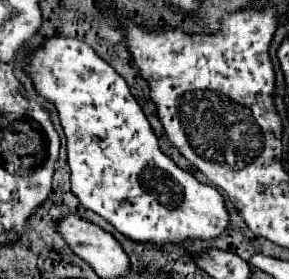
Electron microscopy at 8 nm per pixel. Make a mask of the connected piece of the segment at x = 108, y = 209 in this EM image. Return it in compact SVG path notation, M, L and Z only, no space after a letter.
M62 35L46 39L28 55L22 69L30 75L38 95L50 101L58 111L66 135L72 193L86 209L102 215L126 237L134 241L150 241L154 245L212 239L228 227L228 211L222 195L214 187L198 183L188 171L182 171L160 151L158 139L126 81L104 59L100 59L90 45Z

